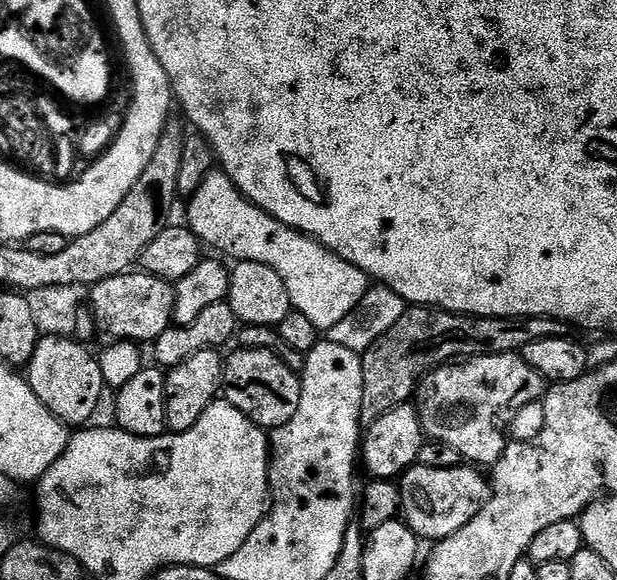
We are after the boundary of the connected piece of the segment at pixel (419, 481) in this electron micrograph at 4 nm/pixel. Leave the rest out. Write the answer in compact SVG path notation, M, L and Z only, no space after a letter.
M417 463L404 470L398 481L403 520L425 542L439 543L462 531L462 527L466 527L492 498L489 478L480 473L483 472L479 468L464 463L457 469L435 469Z

